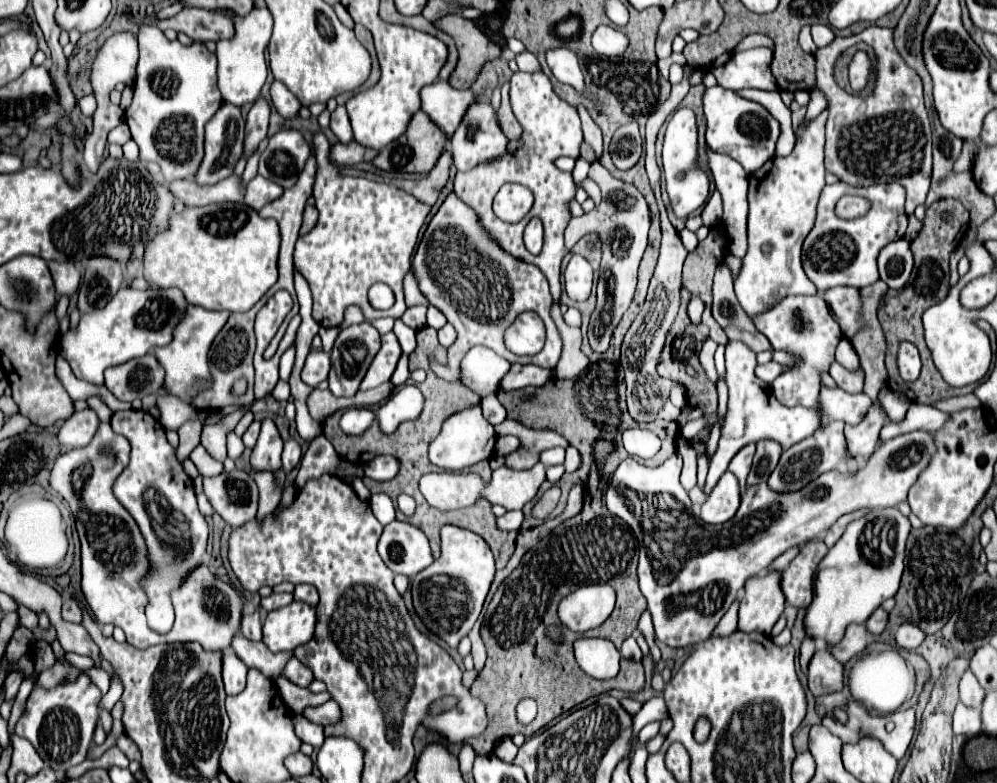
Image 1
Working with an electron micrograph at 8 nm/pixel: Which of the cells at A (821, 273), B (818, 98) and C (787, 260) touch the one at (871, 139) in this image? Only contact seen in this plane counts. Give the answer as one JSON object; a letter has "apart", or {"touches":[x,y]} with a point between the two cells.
{"A":{"touches":[882,183]},"B":{"touches":[824,94]},"C":{"touches":[825,140]}}

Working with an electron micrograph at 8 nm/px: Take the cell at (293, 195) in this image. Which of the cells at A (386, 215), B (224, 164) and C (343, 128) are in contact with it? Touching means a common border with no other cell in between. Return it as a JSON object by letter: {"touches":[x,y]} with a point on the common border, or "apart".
{"A":{"touches":[315,172]},"B":"apart","C":"apart"}

